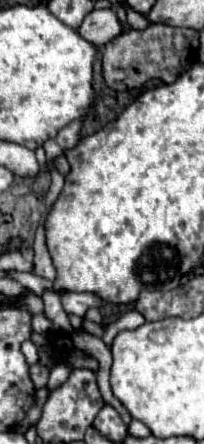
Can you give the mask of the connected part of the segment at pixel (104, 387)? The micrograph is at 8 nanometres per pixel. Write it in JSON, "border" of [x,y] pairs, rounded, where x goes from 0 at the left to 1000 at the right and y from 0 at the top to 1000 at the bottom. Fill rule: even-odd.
{"border":[[[373,745],[353,755],[353,773],[382,786],[441,795],[490,818],[490,836],[480,836],[471,858],[480,858],[480,876],[500,885],[500,899],[520,908],[539,908],[569,926],[588,926],[588,935],[608,939],[608,953],[637,953],[637,935],[618,930],[618,921],[598,917],[598,908],[549,890],[549,876],[539,876],[539,858],[529,858],[539,854],[539,822],[549,822],[549,795],[539,795],[539,786],[510,777],[510,768],[490,759],[461,759],[461,755],[422,750],[422,745]]]}

